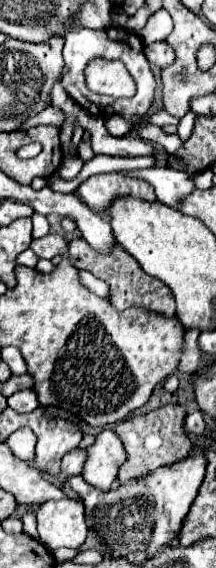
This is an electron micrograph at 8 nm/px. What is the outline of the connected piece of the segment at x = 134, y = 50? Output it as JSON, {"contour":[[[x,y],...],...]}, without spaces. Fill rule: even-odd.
{"contour":[[[105,28],[105,30],[75,30],[75,32],[67,32],[65,34],[65,48],[63,48],[63,60],[65,66],[69,68],[69,72],[63,76],[63,88],[65,92],[89,114],[99,116],[99,118],[107,118],[111,114],[121,114],[127,118],[129,124],[135,124],[133,118],[139,116],[147,116],[153,104],[153,92],[155,92],[155,78],[149,70],[149,62],[143,54],[143,42],[139,40],[137,34],[127,32],[123,28]],[[95,58],[103,58],[103,60],[121,60],[125,64],[125,68],[129,70],[129,74],[133,76],[135,84],[137,84],[137,94],[133,98],[109,98],[109,96],[101,96],[101,94],[91,94],[91,90],[87,88],[85,82],[85,68],[91,60]]]}

